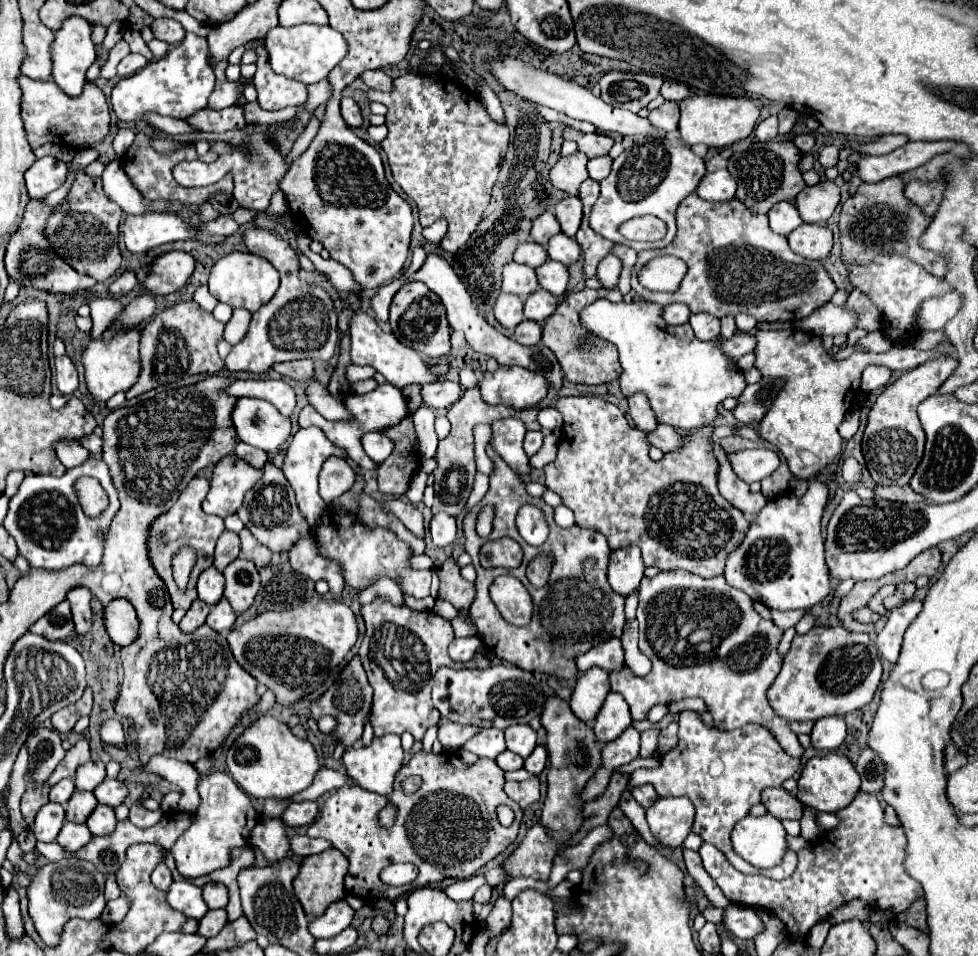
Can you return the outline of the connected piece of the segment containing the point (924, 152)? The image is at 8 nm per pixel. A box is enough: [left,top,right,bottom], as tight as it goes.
[858,142,962,182]

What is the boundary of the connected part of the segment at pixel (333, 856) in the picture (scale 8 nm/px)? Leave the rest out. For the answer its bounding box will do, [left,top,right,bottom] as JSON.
[294,848,348,916]

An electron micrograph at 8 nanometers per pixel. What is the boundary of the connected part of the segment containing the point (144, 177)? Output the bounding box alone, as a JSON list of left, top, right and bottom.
[124,132,234,204]

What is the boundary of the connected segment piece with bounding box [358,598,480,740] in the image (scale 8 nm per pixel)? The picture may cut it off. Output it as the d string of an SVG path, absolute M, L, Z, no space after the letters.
M376 598L360 608L366 632L360 646L360 658L374 688L374 704L370 724L374 736L410 732L416 740L422 740L424 732L440 722L430 700L430 680L440 666L448 668L478 668L480 658L474 656L468 662L454 662L448 656L448 644L454 640L452 626L432 610L410 610L408 606L394 606L386 598Z

